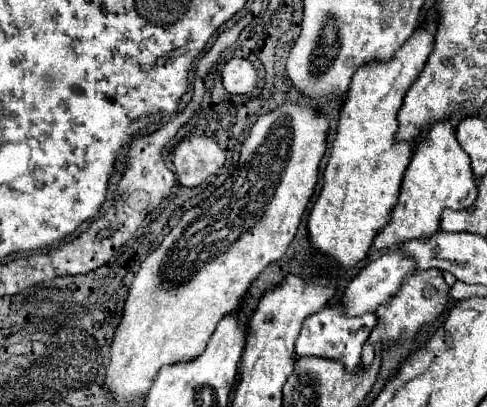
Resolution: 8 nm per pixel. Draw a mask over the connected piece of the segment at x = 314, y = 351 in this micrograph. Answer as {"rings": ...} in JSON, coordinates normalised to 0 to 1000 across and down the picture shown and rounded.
{"rings":[[[688,742],[688,747],[663,752],[655,767],[630,776],[622,786],[614,830],[606,840],[606,870],[610,875],[659,875],[659,880],[700,885],[713,909],[729,909],[729,899],[741,889],[745,840],[762,821],[762,806],[770,801],[774,776],[766,767],[754,767],[745,776],[713,776],[704,762],[708,762],[704,747]]]}

